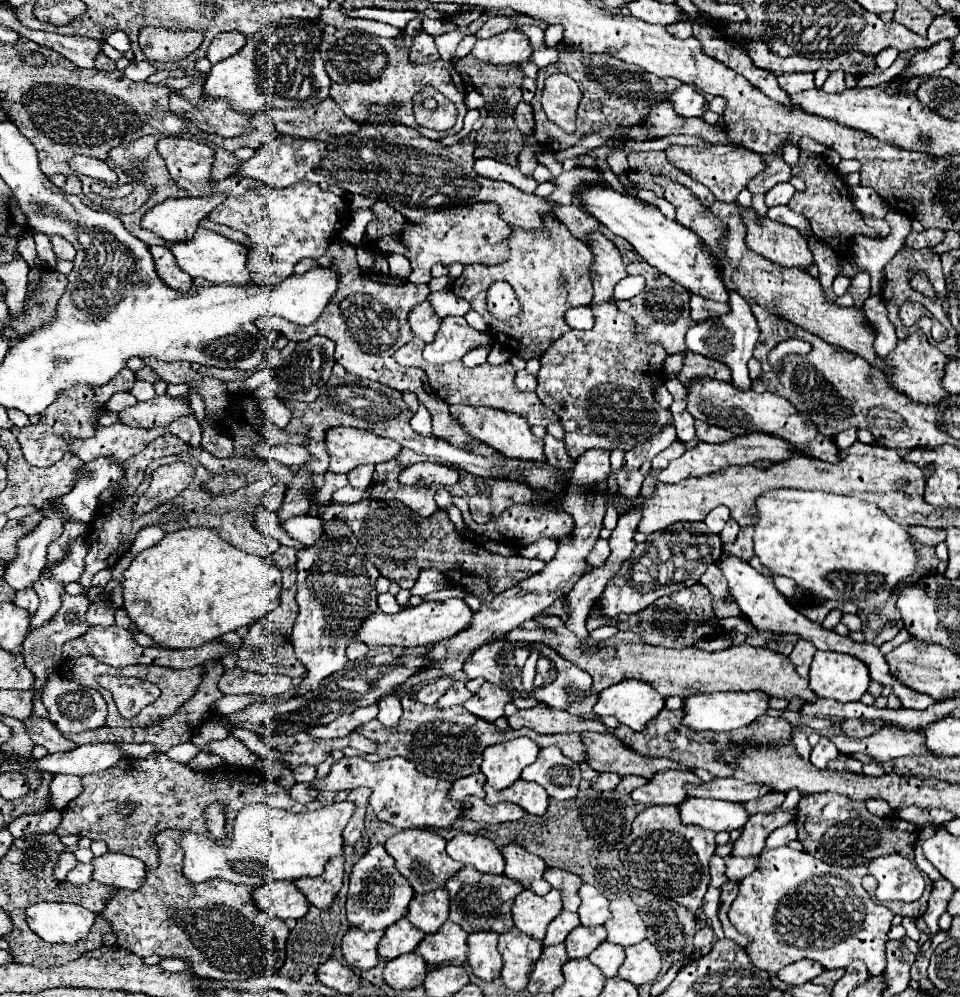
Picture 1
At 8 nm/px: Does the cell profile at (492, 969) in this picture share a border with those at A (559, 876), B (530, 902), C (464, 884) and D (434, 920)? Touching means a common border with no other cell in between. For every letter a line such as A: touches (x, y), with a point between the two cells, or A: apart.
A: apart
B: apart
C: touches (485, 930)
D: apart

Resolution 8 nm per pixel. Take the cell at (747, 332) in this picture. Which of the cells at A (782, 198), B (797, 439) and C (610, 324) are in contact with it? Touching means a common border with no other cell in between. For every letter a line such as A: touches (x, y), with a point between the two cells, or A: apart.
A: apart
B: touches (739, 387)
C: apart

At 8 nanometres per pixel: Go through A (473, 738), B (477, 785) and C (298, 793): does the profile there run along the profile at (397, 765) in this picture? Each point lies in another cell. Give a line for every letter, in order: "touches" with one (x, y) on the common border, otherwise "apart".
A: touches (409, 760)
B: touches (450, 797)
C: touches (314, 787)

